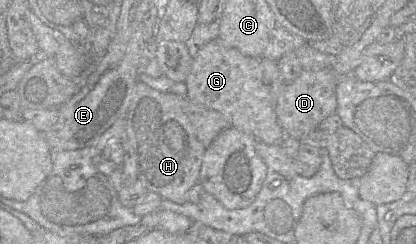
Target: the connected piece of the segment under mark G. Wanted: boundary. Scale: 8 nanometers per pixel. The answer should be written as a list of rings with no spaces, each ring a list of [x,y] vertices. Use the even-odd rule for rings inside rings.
[[[216,38],[205,44],[193,58],[184,83],[186,97],[191,102],[220,112],[230,127],[246,132],[256,141],[281,144],[286,136],[277,121],[274,98],[263,83],[261,58],[246,56]]]

